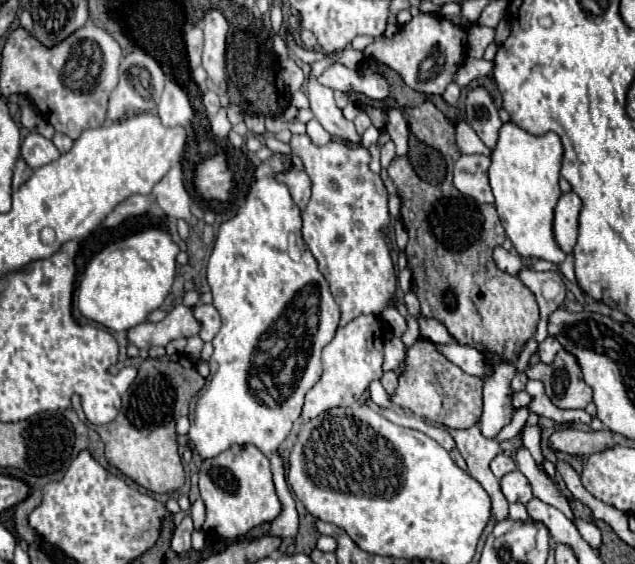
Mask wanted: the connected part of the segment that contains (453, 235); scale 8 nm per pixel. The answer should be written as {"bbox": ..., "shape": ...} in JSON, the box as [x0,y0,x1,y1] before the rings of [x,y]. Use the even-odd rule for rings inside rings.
{"bbox":[389,101,539,363],"shape":[[[425,101],[425,105],[421,105],[421,109],[413,109],[415,115],[423,119],[423,125],[429,127],[437,127],[431,133],[415,133],[417,139],[433,139],[433,145],[437,145],[445,157],[447,163],[447,177],[441,185],[429,185],[423,179],[417,177],[417,173],[413,171],[411,163],[407,161],[407,157],[399,157],[389,165],[389,179],[393,181],[395,189],[397,189],[397,197],[401,201],[401,217],[403,217],[403,225],[409,233],[409,245],[405,249],[407,253],[407,267],[411,269],[411,283],[413,283],[413,293],[417,295],[419,303],[421,303],[421,311],[425,311],[427,317],[435,317],[441,323],[445,323],[445,327],[449,329],[449,333],[459,341],[459,343],[467,343],[473,345],[477,349],[491,349],[495,353],[499,353],[505,361],[511,363],[511,357],[523,347],[523,343],[527,339],[533,337],[537,321],[539,321],[539,307],[535,301],[535,295],[521,283],[519,277],[513,277],[509,273],[503,273],[501,269],[497,269],[495,261],[493,261],[493,249],[497,245],[501,245],[505,241],[503,235],[503,225],[499,221],[499,215],[495,211],[493,205],[479,205],[473,199],[461,195],[453,181],[451,181],[451,165],[453,161],[461,155],[461,151],[455,145],[455,125],[449,123],[447,119],[441,119],[441,113],[435,113],[435,107]],[[431,115],[439,115],[439,123],[429,123],[425,119],[431,119]]]}

